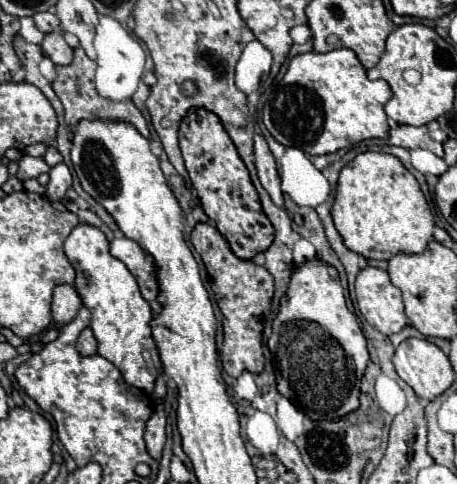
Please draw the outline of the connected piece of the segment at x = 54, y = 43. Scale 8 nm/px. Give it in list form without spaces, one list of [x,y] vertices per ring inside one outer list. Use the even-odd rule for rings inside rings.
[[[48,33],[48,35],[44,35],[44,41],[42,41],[40,47],[42,47],[44,57],[52,59],[54,65],[68,65],[68,63],[72,63],[72,49],[64,41],[62,33]]]

